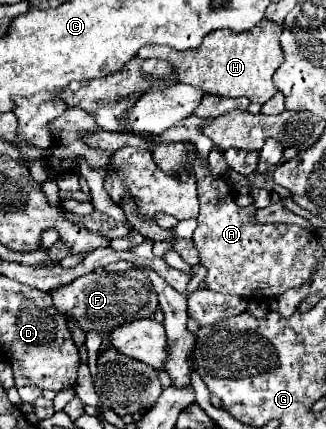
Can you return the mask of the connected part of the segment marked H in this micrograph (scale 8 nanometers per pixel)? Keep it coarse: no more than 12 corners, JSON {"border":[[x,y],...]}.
{"border":[[282,25],[212,31],[194,51],[146,45],[180,83],[262,105],[278,93]]}

